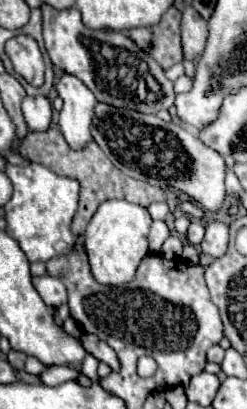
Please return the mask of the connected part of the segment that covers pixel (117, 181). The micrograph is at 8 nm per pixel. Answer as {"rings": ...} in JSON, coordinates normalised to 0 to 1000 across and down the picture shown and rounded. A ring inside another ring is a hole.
{"rings":[[[219,298],[202,303],[194,318],[113,323],[97,347],[81,352],[73,372],[113,381],[130,396],[162,396],[170,406],[202,411],[235,430],[275,430],[275,435],[300,435],[324,445],[324,455],[332,455],[324,460],[324,494],[316,494],[300,543],[291,543],[300,572],[340,572],[389,509],[437,484],[502,484],[502,489],[567,499],[567,504],[599,504],[615,494],[672,494],[672,469],[656,460],[632,460],[632,455],[607,455],[591,445],[567,445],[567,440],[543,440],[543,435],[486,425],[486,416],[470,416],[470,406],[453,406],[453,396],[437,396],[429,377],[389,357],[389,347],[356,347],[332,367],[291,367],[267,352],[251,323],[235,318],[235,308]]]}

